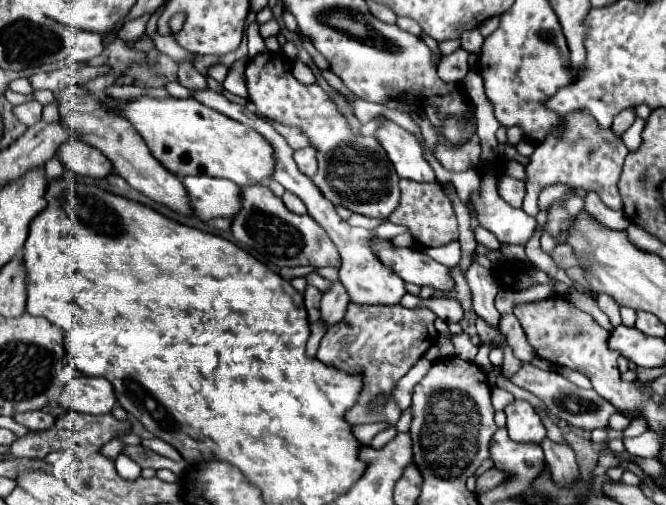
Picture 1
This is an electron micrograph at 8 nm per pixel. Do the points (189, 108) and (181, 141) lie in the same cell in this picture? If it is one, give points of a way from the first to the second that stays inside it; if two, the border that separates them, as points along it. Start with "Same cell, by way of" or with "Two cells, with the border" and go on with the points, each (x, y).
Same cell, by way of (183, 125)

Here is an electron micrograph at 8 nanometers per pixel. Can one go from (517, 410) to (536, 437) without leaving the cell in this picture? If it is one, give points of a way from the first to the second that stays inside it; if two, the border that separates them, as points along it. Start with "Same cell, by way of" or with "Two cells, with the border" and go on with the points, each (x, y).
Same cell, by way of (531, 434)

